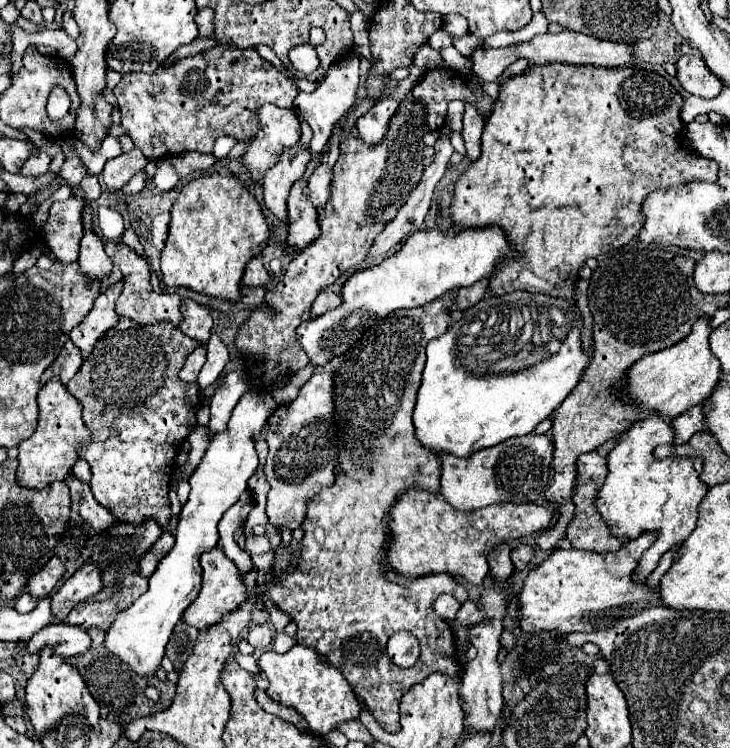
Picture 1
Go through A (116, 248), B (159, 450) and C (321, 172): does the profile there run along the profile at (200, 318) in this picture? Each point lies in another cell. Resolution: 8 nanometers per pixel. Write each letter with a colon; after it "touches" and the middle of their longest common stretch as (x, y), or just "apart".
A: touches (180, 312)
B: touches (187, 335)
C: apart

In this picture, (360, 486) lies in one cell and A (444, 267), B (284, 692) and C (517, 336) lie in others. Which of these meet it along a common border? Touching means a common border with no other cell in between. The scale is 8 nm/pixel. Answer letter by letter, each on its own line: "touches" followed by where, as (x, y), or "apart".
A: touches (387, 315)
B: touches (343, 676)
C: touches (417, 392)

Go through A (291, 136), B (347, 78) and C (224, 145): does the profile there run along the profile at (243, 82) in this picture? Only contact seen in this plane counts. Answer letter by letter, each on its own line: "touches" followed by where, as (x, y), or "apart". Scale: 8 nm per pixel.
A: touches (263, 105)
B: touches (294, 99)
C: touches (223, 135)

